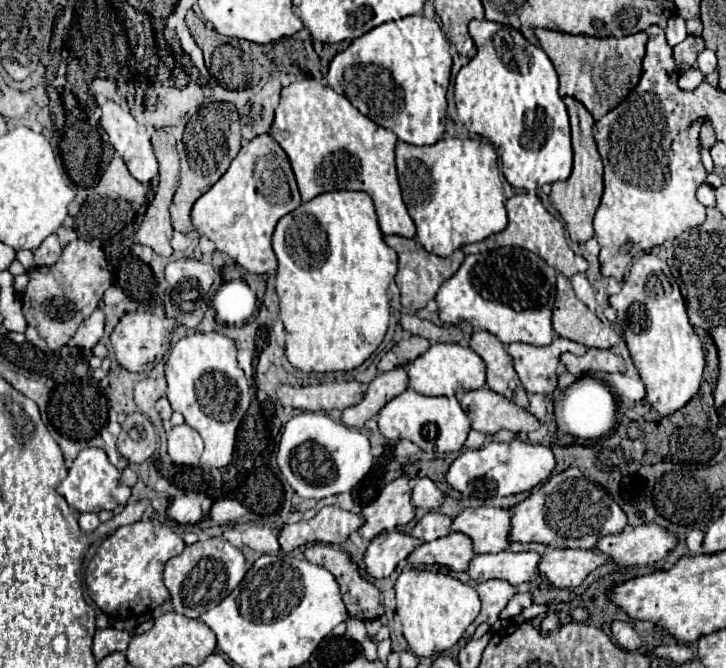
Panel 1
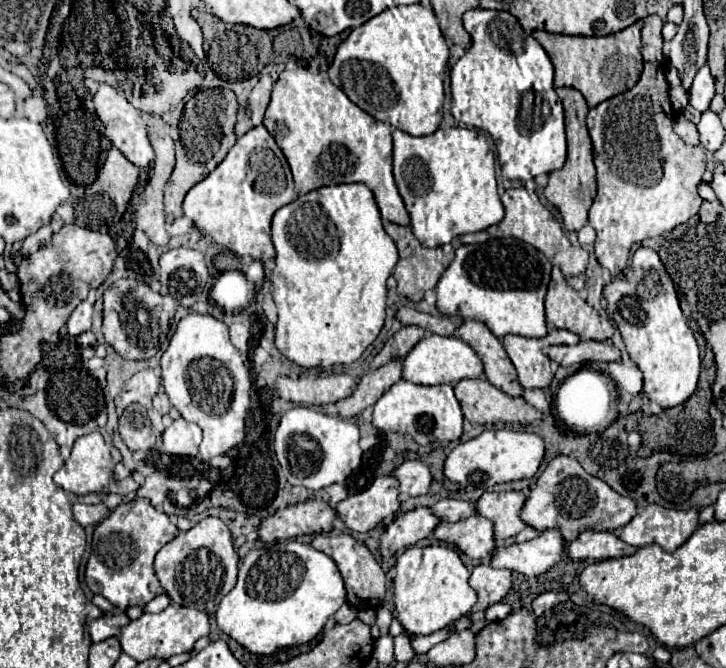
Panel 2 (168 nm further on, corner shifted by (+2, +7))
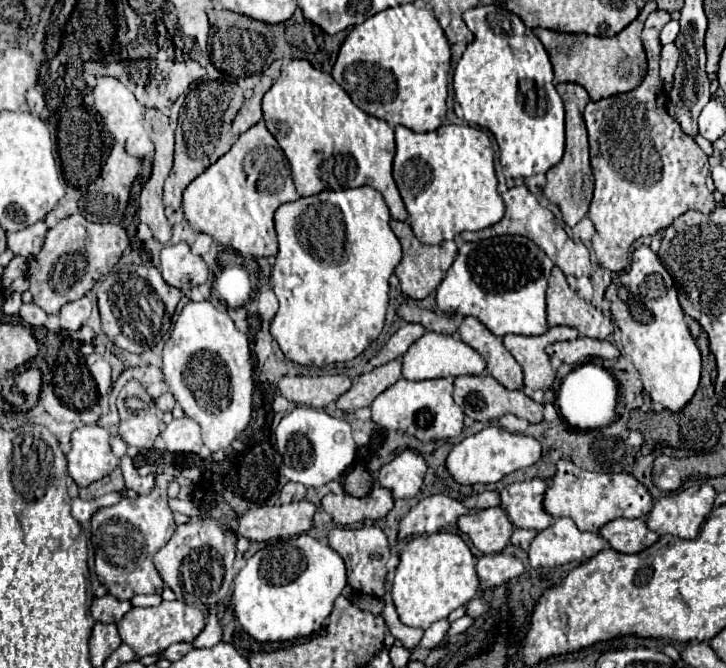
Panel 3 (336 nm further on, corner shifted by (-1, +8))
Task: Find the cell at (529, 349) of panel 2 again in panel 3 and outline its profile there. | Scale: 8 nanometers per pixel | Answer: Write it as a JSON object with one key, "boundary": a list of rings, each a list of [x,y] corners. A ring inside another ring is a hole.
{"boundary":[[[551,327],[547,333],[537,335],[537,337],[505,335],[503,345],[521,365],[525,385],[529,389],[549,389],[555,381],[555,371],[551,369],[545,347],[557,341],[567,341],[567,339],[577,339],[577,337],[579,333],[573,327]]]}

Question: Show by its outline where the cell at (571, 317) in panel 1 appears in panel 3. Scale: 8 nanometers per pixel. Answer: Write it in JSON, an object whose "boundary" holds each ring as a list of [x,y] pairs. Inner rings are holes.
{"boundary":[[[553,267],[547,287],[547,323],[575,327],[585,337],[599,337],[603,323],[603,313],[569,287],[559,267]]]}

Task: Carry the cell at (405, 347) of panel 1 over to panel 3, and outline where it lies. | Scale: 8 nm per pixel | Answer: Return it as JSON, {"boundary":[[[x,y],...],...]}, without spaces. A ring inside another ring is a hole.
{"boundary":[[[405,323],[389,341],[387,345],[371,359],[371,365],[373,367],[379,367],[379,365],[385,365],[401,355],[407,353],[407,349],[421,337],[425,335],[425,327],[423,325],[417,325],[417,323]]]}

